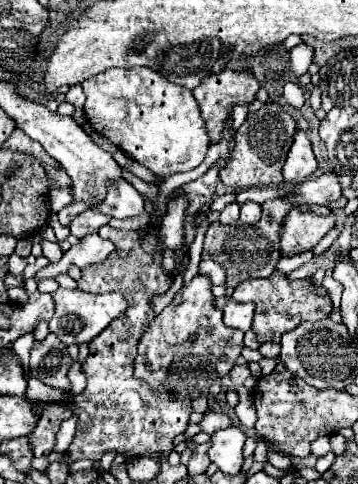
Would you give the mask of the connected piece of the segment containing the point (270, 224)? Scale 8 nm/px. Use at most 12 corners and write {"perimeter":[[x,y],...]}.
{"perimeter":[[267,200],[257,224],[209,224],[203,260],[225,286],[273,274],[293,204]]}

